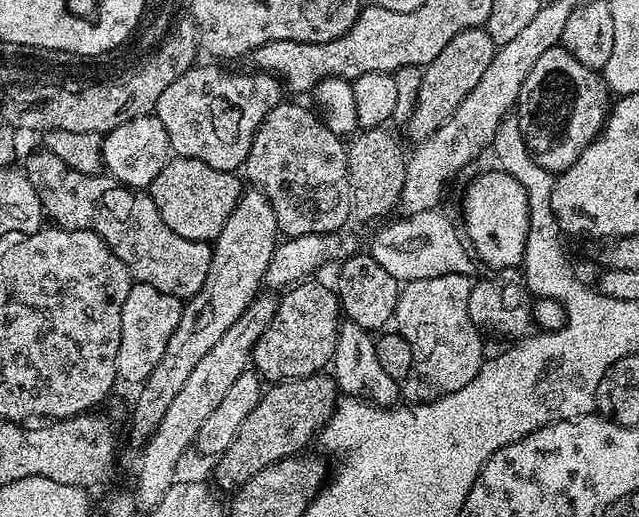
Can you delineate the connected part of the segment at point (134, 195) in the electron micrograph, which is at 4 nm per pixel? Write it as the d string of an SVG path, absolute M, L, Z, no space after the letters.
M39 148L39 151L28 160L25 173L41 200L44 215L50 221L52 218L55 221L52 223L56 227L65 230L88 230L101 236L101 240L105 240L105 244L109 244L112 252L123 261L135 282L153 284L153 288L161 292L169 292L169 296L180 300L186 300L201 292L205 278L209 276L212 243L185 240L185 236L177 236L177 232L173 232L165 224L165 220L161 220L161 212L157 212L157 204L153 204L150 193L139 188L122 186L114 178L104 176L102 173L77 172L69 168L65 160L53 156L53 152L45 148Z

